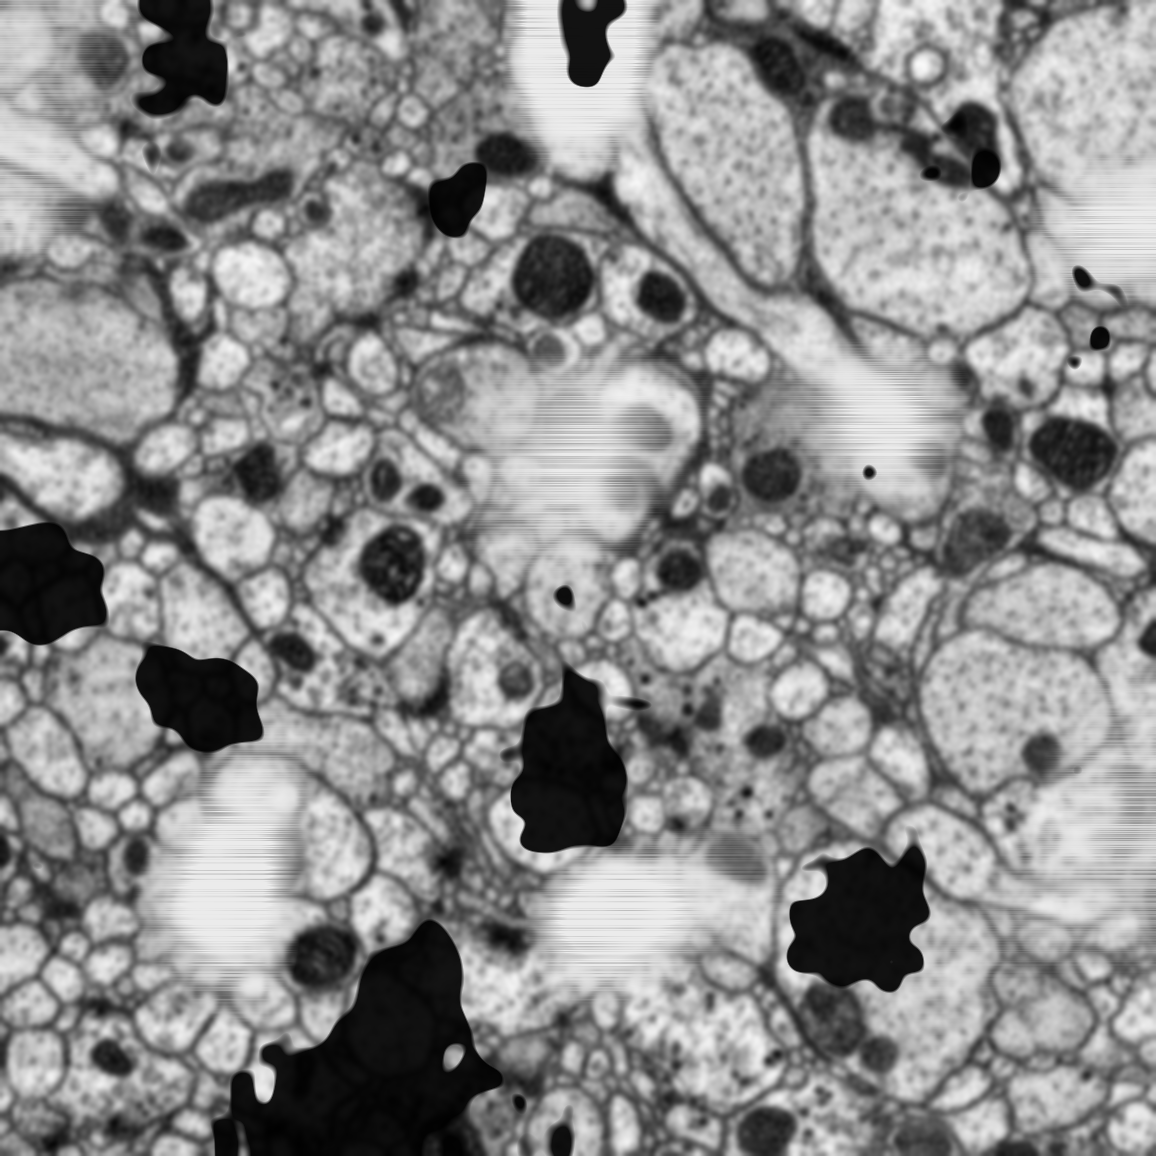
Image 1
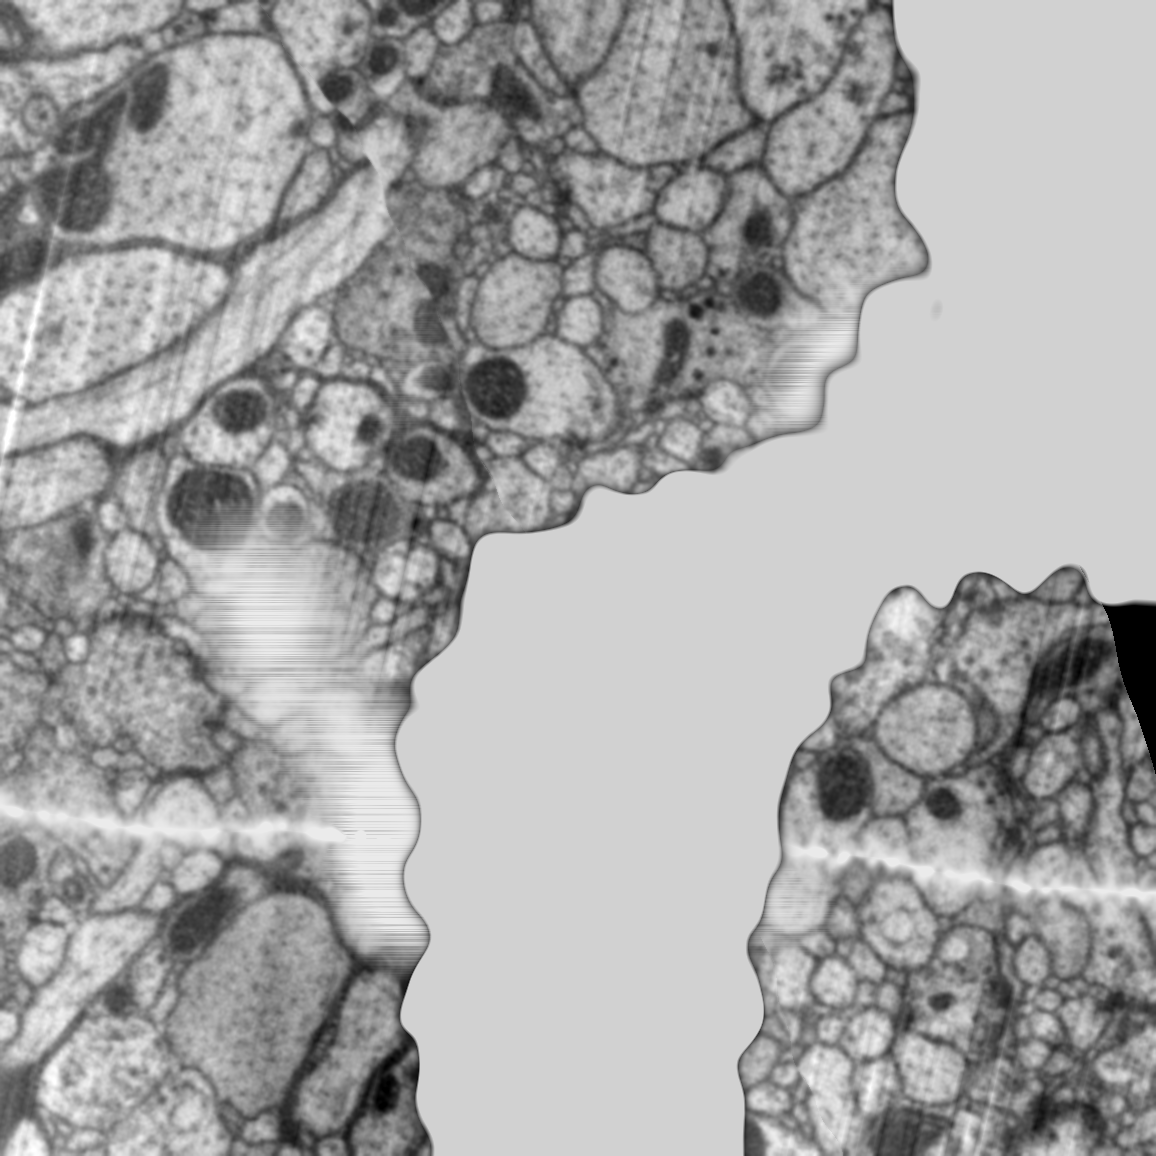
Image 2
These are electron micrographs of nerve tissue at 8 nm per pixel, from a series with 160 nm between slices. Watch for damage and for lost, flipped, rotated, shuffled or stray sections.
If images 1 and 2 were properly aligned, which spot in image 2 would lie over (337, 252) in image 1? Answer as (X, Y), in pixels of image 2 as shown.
(162, 719)

